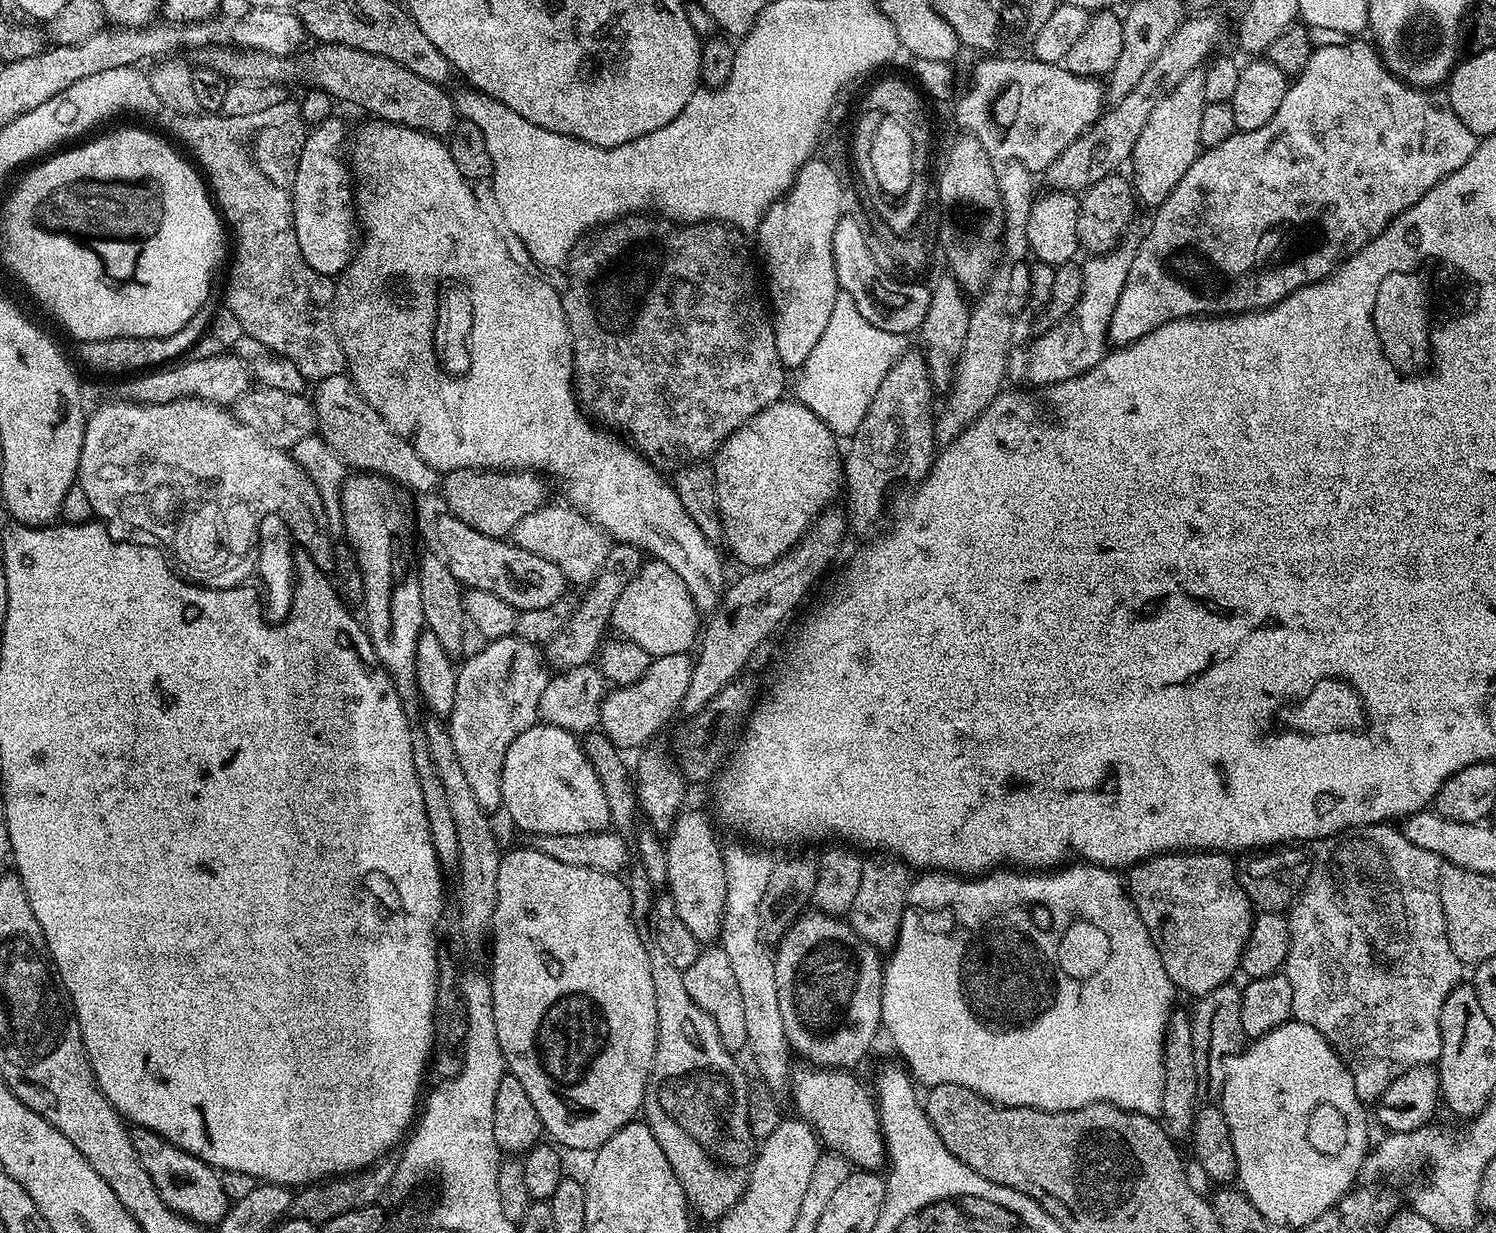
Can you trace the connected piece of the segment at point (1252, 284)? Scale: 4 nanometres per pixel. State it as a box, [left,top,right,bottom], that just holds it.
[1108,38,1478,345]

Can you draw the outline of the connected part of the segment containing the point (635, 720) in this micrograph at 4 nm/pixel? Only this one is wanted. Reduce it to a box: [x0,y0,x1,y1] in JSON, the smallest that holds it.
[600,654,693,749]

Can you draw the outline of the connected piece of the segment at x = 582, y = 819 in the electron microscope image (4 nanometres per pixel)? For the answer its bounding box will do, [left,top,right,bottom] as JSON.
[502,722,614,836]

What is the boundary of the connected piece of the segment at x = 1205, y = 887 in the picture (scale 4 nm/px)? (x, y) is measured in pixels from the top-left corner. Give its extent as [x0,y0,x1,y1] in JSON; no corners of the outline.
[1126,852,1254,998]

